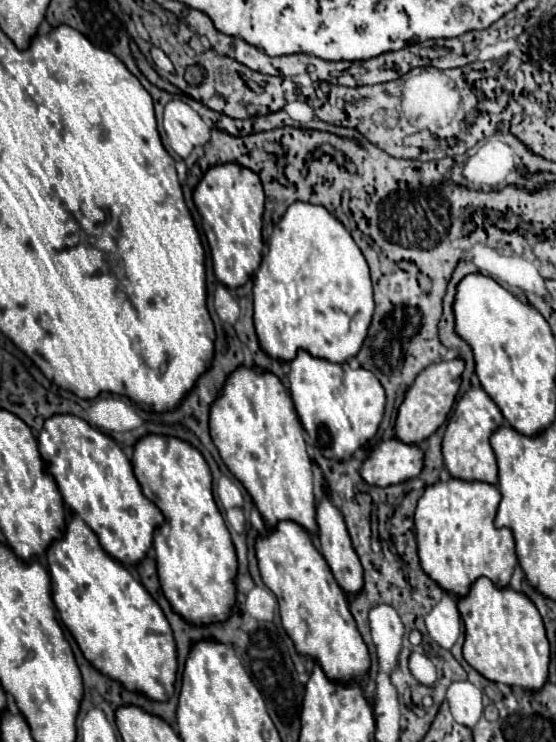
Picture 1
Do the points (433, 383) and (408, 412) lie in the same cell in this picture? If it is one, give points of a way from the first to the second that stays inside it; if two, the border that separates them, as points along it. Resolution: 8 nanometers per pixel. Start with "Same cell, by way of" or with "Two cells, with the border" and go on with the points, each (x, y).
Same cell, by way of (413, 404)

